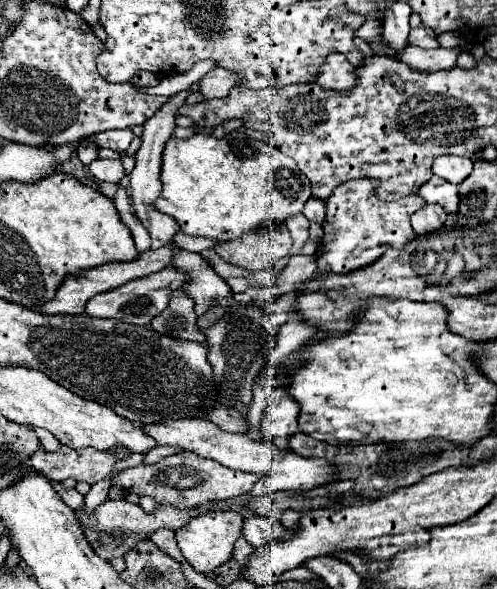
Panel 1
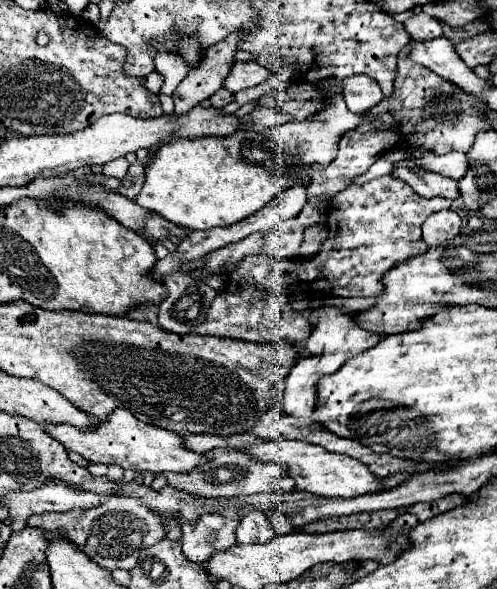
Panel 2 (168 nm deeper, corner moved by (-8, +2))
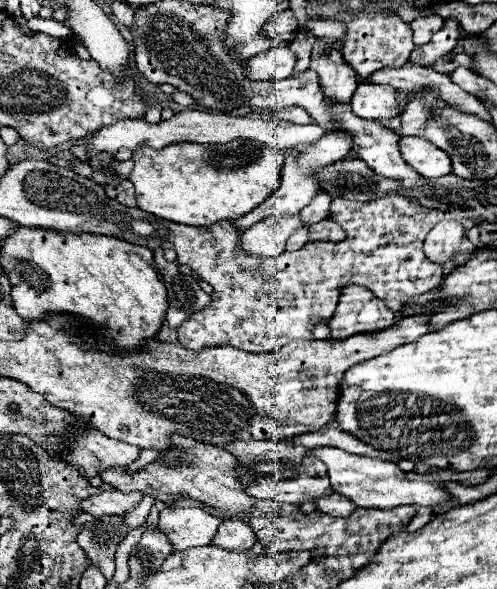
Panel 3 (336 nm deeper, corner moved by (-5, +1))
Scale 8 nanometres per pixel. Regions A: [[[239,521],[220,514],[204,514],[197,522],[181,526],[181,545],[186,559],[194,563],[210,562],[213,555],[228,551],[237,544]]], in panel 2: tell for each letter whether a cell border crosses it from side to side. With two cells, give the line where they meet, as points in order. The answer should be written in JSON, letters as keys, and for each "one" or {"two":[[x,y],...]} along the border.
{"A":"one"}

